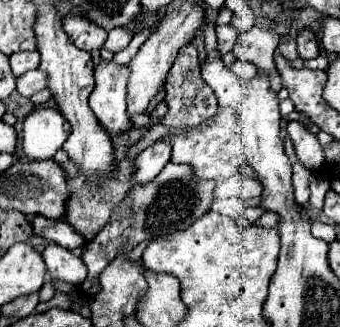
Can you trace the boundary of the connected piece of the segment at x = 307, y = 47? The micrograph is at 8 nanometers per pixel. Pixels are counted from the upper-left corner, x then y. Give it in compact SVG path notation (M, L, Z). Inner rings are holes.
M303 29L301 35L297 35L297 49L301 59L313 59L319 55L319 41L315 39L315 33L309 29Z

